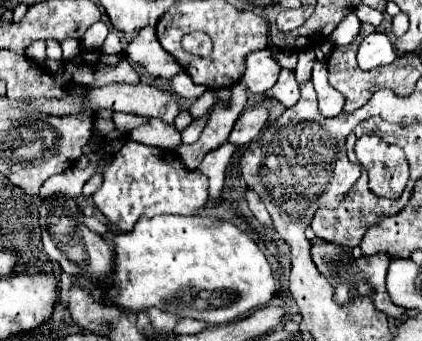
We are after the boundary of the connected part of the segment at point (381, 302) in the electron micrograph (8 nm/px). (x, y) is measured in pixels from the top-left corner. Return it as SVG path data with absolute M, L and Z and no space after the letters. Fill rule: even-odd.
M312 243L310 255L312 255L312 261L318 267L318 271L334 287L334 299L336 299L338 305L346 305L354 297L362 295L362 297L370 297L374 307L378 311L386 313L388 317L402 317L406 313L402 307L396 307L390 301L388 291L386 291L384 277L386 277L386 269L388 269L388 263L390 263L390 255L380 253L380 255L370 255L370 257L362 255L360 259L354 259L352 251L348 247L336 247L334 243Z

